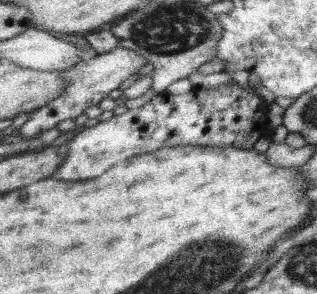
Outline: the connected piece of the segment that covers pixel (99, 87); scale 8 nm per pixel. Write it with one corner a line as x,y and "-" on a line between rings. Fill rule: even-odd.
117,45
108,52
95,54
94,57
84,59
79,65
65,70
63,79
67,79
67,89
63,90
63,94
59,94
59,97
49,102
47,106
38,108
29,115
29,119
22,125
20,133
22,140
31,140
49,129
57,128
57,123
61,121
83,115
89,107
98,105
101,99
105,99
109,91
117,89
129,75
137,73
145,63
147,59
143,59
143,56

